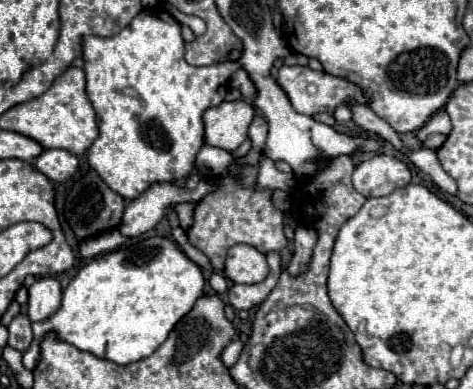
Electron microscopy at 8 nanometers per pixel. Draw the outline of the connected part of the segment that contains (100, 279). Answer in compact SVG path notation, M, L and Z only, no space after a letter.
M151 237L145 241L129 243L111 253L103 253L87 263L63 291L63 307L45 321L33 323L33 341L23 353L23 367L33 371L41 361L41 341L53 333L57 341L65 341L79 351L93 353L95 357L109 359L117 365L131 365L149 357L169 335L173 325L191 311L193 303L205 293L205 277L201 267L195 265L185 253L167 237Z

